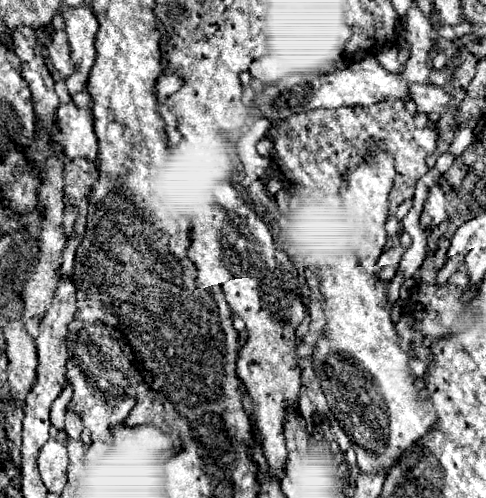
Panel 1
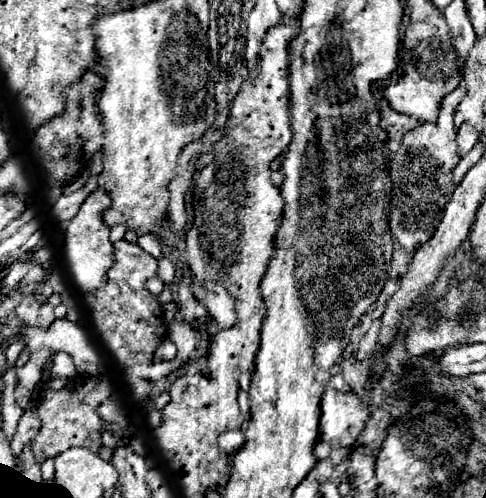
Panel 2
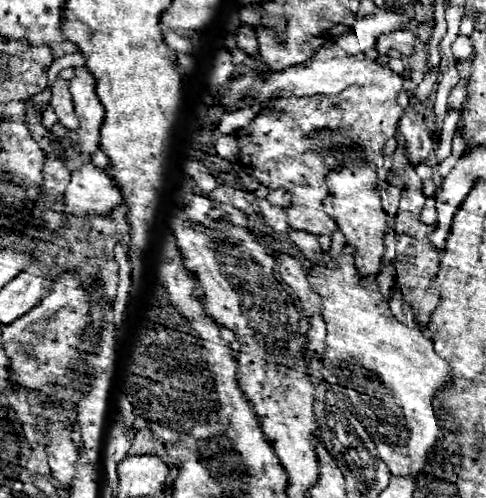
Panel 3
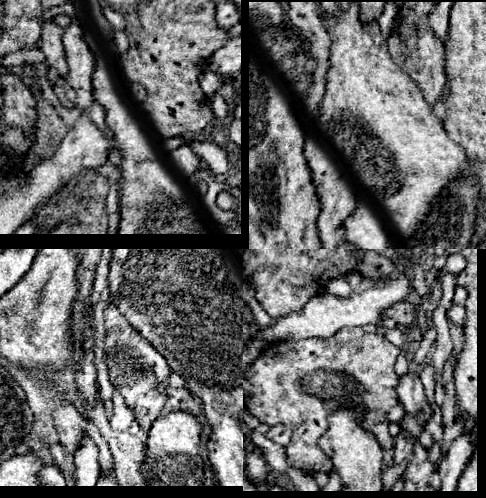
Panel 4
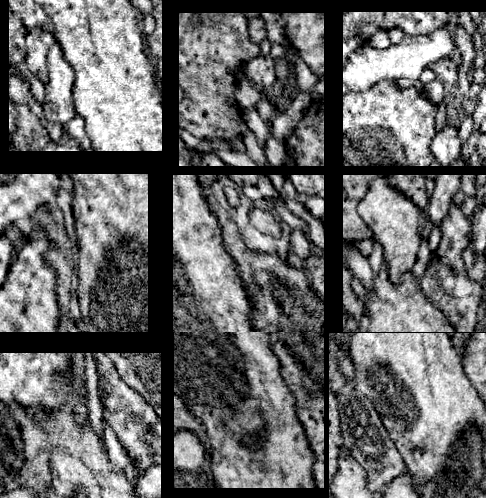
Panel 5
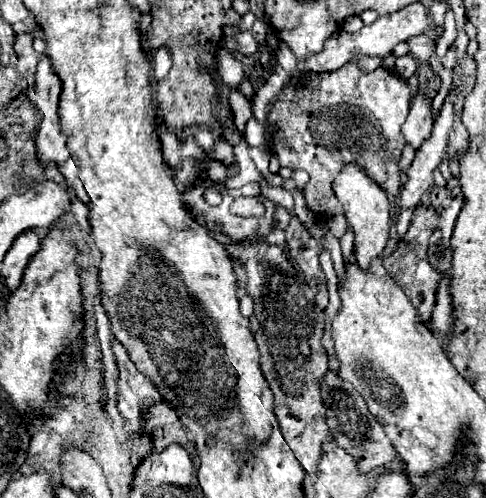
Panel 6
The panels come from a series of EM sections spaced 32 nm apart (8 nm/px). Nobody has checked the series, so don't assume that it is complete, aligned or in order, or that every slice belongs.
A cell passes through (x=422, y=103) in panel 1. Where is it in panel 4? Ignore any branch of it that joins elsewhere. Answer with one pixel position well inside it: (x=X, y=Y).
(x=404, y=314)

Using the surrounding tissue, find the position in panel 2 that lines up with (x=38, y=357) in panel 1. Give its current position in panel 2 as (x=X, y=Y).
(x=476, y=216)

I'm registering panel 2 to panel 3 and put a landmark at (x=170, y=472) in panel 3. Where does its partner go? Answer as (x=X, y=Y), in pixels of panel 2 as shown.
(x=387, y=87)

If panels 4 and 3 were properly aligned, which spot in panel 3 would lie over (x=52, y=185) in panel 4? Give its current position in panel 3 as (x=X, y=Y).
(x=58, y=228)

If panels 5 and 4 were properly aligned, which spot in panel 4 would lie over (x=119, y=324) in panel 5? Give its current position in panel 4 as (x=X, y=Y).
(x=158, y=288)

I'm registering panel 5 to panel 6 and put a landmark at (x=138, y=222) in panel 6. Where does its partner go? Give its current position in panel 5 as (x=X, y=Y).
(x=134, y=214)

